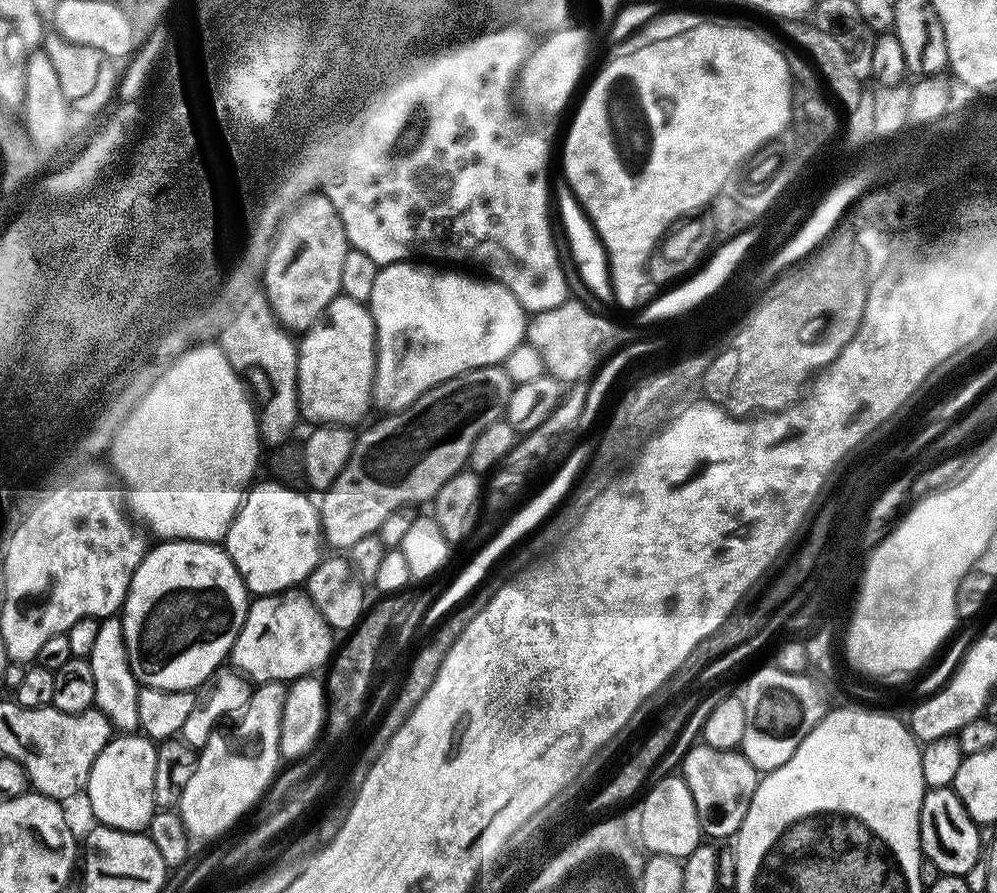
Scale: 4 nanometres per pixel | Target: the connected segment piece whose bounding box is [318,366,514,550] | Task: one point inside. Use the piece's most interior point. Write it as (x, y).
(406, 458)

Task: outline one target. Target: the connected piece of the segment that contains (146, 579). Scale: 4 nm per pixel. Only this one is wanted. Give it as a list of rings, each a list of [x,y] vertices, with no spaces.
[[[164,540],[157,548],[149,547],[145,551],[143,560],[134,570],[132,581],[128,587],[128,593],[124,599],[122,615],[119,617],[124,635],[124,646],[128,655],[128,665],[137,681],[146,688],[161,688],[162,690],[174,690],[175,692],[187,692],[189,690],[199,689],[201,686],[209,683],[212,677],[216,675],[216,669],[221,667],[229,659],[234,642],[246,622],[248,605],[250,603],[250,593],[248,587],[242,582],[234,562],[228,557],[219,543],[209,542],[207,540]]]

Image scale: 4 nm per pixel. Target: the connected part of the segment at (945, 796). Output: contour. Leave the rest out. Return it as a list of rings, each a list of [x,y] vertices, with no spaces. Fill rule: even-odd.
[[[928,788],[920,807],[920,851],[923,859],[934,862],[938,870],[946,876],[967,877],[968,872],[981,863],[980,832],[976,821],[970,818],[966,806],[958,798],[955,790],[947,788]]]

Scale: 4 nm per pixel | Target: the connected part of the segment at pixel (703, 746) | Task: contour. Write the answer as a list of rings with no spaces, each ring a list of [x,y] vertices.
[[[697,742],[684,756],[684,769],[682,775],[686,786],[690,786],[690,798],[694,798],[694,806],[698,810],[698,822],[701,833],[713,841],[735,837],[736,832],[742,826],[746,818],[746,810],[750,810],[750,802],[754,798],[754,790],[758,783],[756,767],[744,757],[743,752],[727,748],[718,750],[714,746],[703,742]]]

